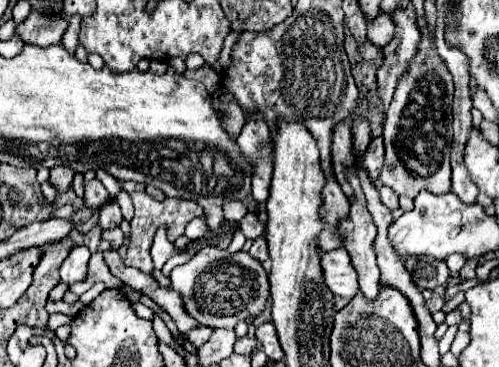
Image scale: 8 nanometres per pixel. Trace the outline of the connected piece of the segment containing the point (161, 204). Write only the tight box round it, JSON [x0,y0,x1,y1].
[125,193,203,273]

